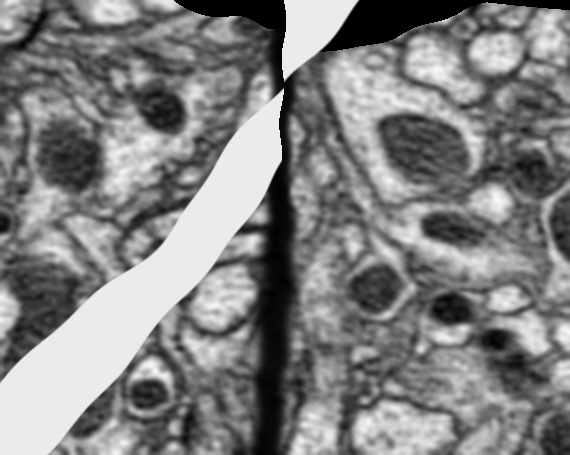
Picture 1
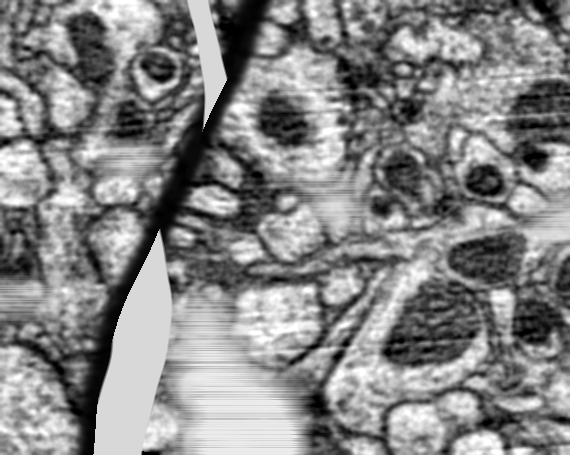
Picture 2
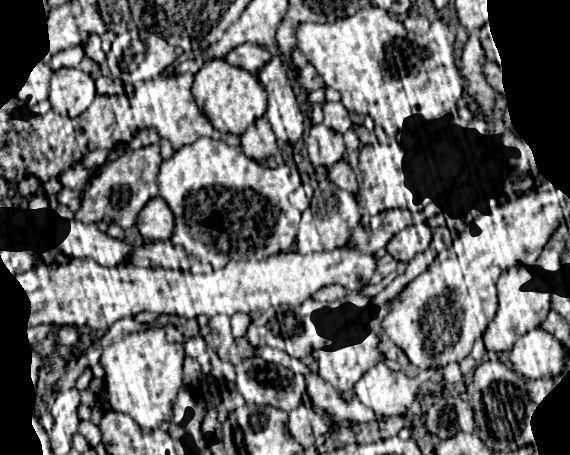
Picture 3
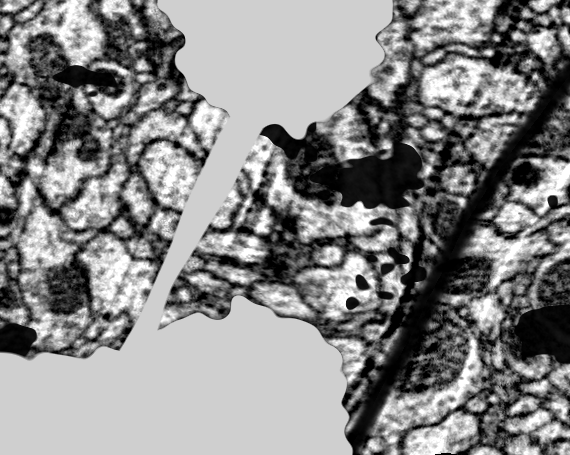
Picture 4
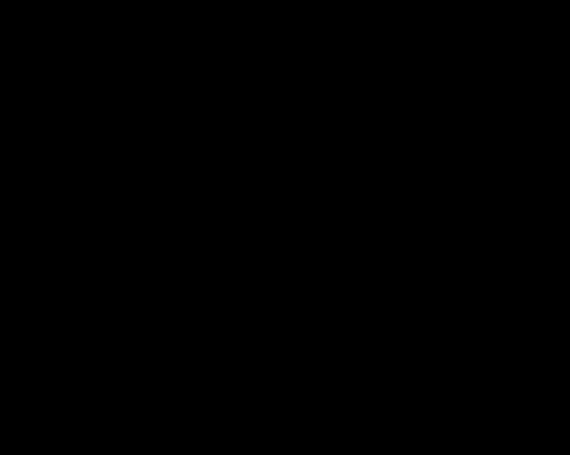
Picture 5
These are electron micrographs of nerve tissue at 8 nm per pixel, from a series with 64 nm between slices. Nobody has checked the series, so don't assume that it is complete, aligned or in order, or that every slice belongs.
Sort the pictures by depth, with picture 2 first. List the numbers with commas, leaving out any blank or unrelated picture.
2, 4, 1, 3

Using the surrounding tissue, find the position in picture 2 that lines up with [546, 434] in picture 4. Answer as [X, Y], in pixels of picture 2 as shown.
[546, 415]

